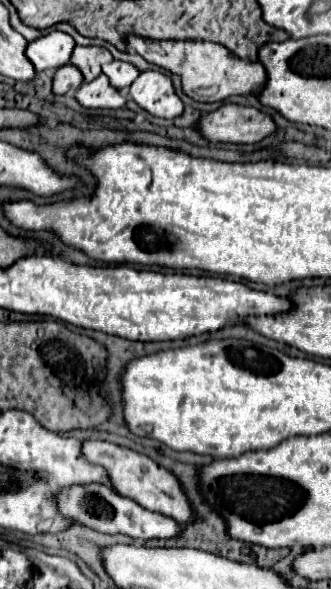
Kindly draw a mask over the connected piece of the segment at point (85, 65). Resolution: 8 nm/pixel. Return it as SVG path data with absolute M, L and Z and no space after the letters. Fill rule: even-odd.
M76 46L70 62L82 72L84 82L94 80L102 74L102 66L112 62L112 54L102 46Z

